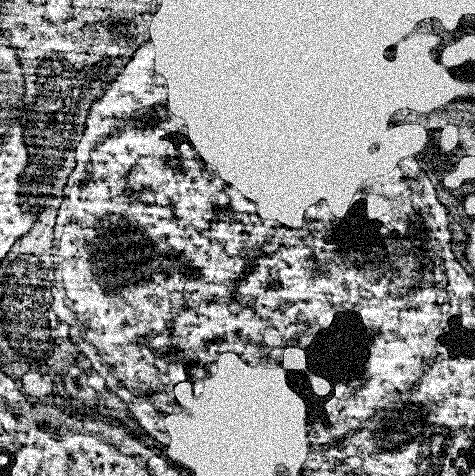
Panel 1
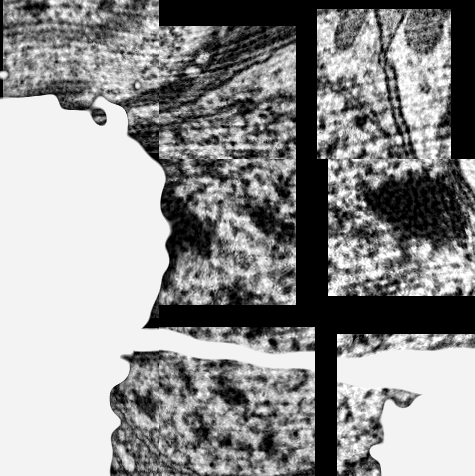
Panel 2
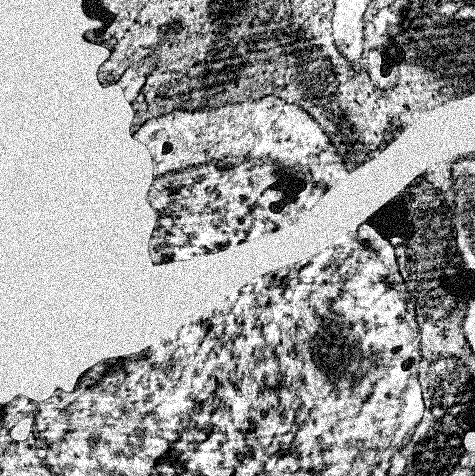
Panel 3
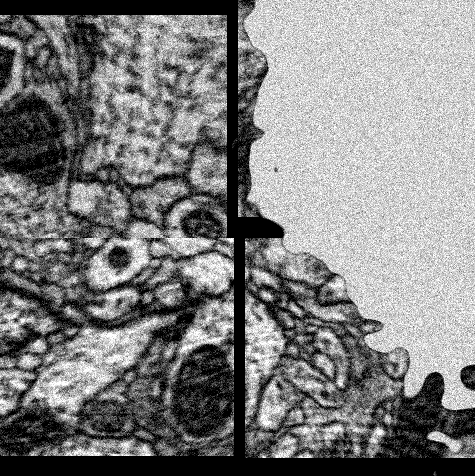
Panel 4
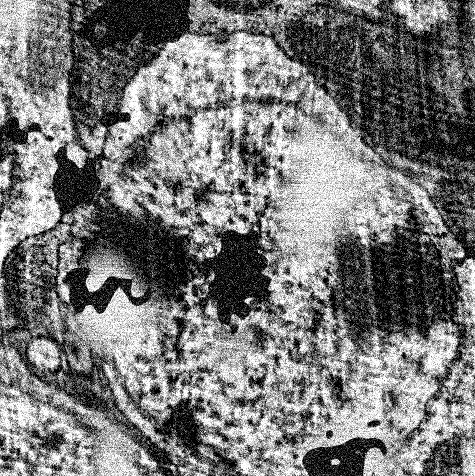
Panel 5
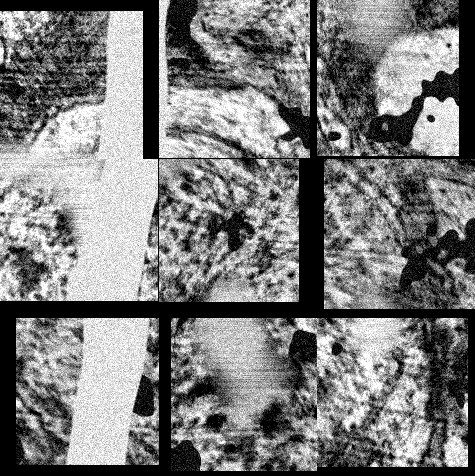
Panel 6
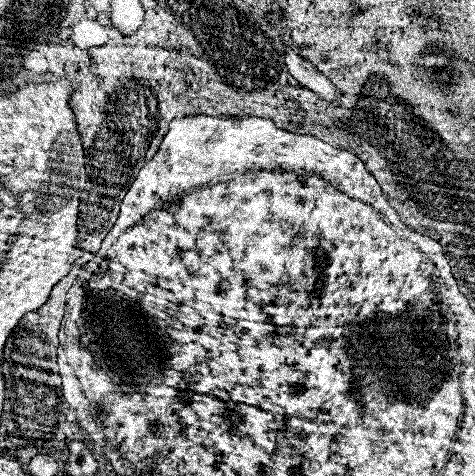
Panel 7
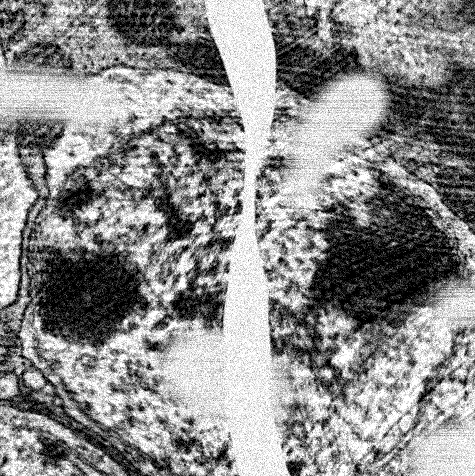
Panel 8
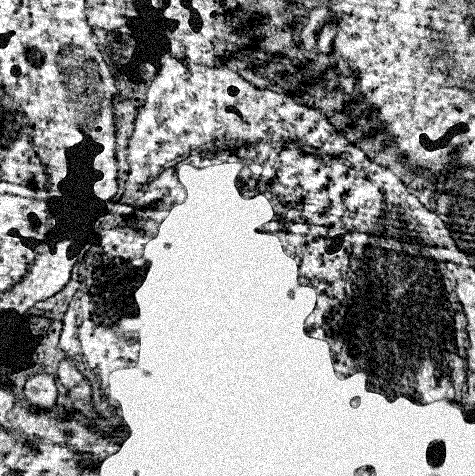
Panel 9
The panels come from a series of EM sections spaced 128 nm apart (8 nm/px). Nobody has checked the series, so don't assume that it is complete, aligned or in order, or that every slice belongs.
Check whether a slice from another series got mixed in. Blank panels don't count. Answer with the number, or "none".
4

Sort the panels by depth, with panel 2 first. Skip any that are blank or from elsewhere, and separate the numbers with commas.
2, 9, 8, 5, 7, 1, 3, 6

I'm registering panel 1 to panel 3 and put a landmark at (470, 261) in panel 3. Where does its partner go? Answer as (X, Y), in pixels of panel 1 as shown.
(0, 166)

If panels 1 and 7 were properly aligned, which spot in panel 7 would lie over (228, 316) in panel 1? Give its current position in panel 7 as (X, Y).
(243, 409)

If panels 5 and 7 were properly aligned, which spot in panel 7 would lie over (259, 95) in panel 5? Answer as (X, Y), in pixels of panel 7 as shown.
(265, 167)

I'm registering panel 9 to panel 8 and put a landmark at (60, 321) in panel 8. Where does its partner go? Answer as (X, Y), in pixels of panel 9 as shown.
(105, 313)

